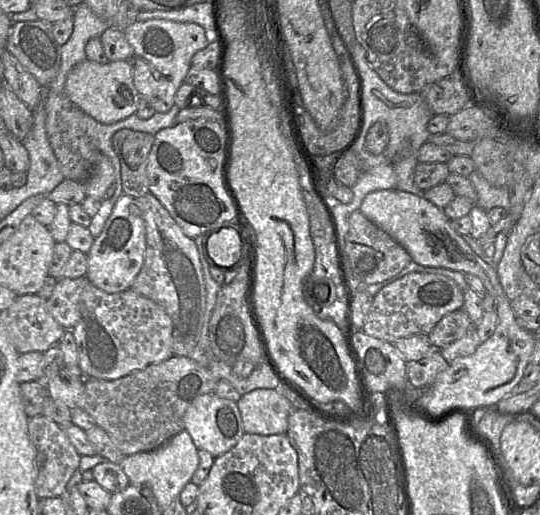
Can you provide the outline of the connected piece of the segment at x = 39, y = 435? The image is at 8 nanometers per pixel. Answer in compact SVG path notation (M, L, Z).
M44 415L28 419L28 434L37 452L38 474L35 480L35 492L38 498L60 497L66 491L69 480L78 469L81 455L61 427Z

